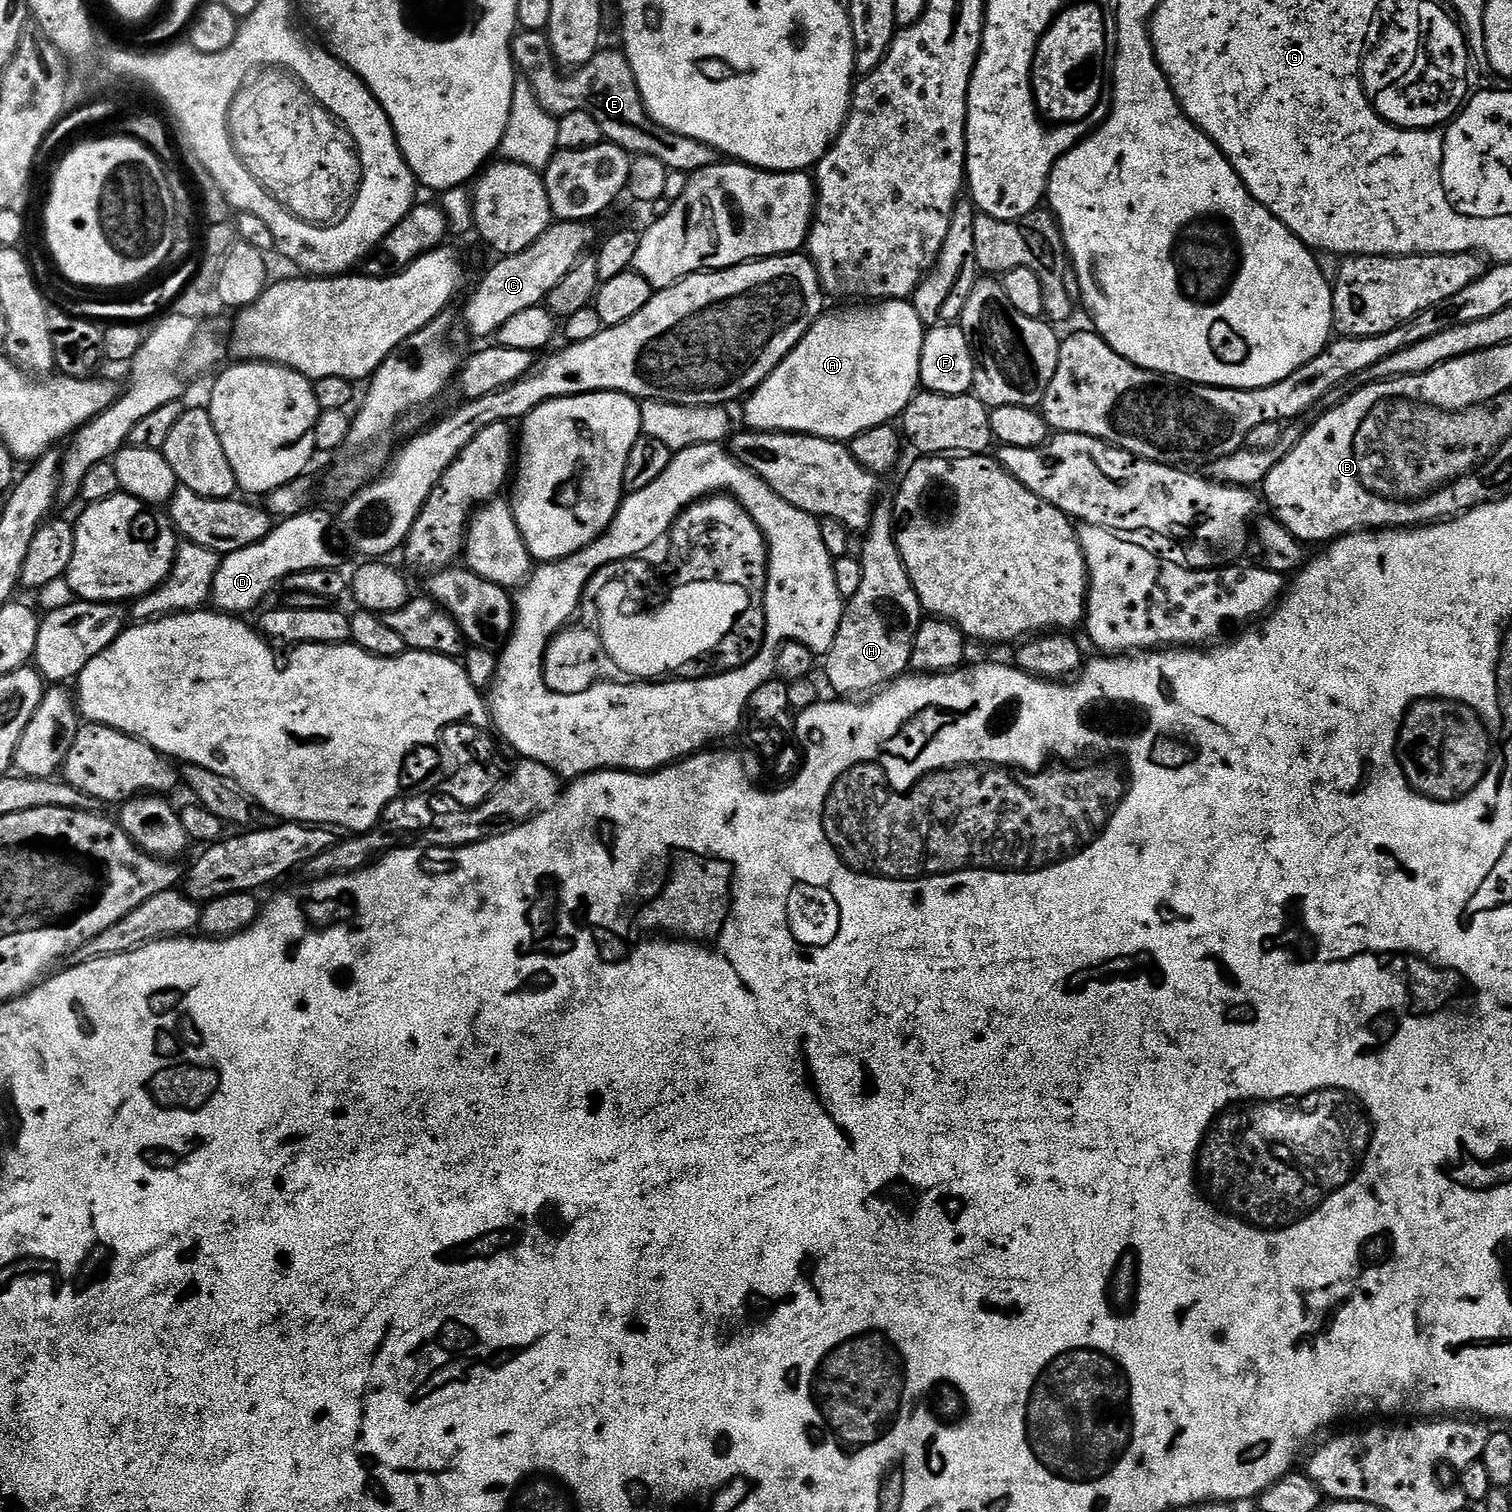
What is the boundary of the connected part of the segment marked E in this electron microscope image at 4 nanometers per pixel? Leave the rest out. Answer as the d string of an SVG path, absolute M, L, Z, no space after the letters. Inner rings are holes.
M517 31L512 38L512 62L516 71L534 90L542 110L557 118L575 112L585 112L598 122L604 140L616 144L629 154L649 156L662 162L673 172L694 173L706 166L717 163L715 148L706 146L694 138L674 134L658 126L648 117L636 80L632 77L630 62L623 51L597 52L590 62L581 68L569 71L568 76L559 76L558 65L552 58L552 48L544 32Z

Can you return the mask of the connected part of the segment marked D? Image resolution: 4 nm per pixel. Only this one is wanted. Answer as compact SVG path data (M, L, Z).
M305 510L297 516L281 519L256 545L225 555L214 578L211 603L225 614L252 612L289 576L306 570L336 568L336 556L328 545L328 516L312 511Z

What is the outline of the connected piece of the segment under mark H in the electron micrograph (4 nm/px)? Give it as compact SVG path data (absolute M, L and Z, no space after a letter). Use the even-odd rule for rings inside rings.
M880 506L873 511L862 541L856 593L847 597L834 646L830 646L823 657L824 676L829 686L836 691L833 693L844 698L875 693L905 675L910 668L915 635L922 621L920 599L896 545L891 507Z

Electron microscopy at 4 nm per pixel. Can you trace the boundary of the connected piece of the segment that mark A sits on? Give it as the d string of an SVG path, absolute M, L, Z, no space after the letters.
M881 300L879 302L864 302L859 306L844 306L848 308L836 308L825 311L817 316L807 334L799 340L792 352L781 364L772 371L766 379L743 401L744 420L749 429L754 432L799 432L801 436L817 436L823 440L837 442L851 442L855 436L862 434L871 428L877 428L880 424L886 424L903 417L906 406L911 402L921 387L920 383L920 359L922 358L922 342L926 325L922 318L918 318L918 310L908 300Z

